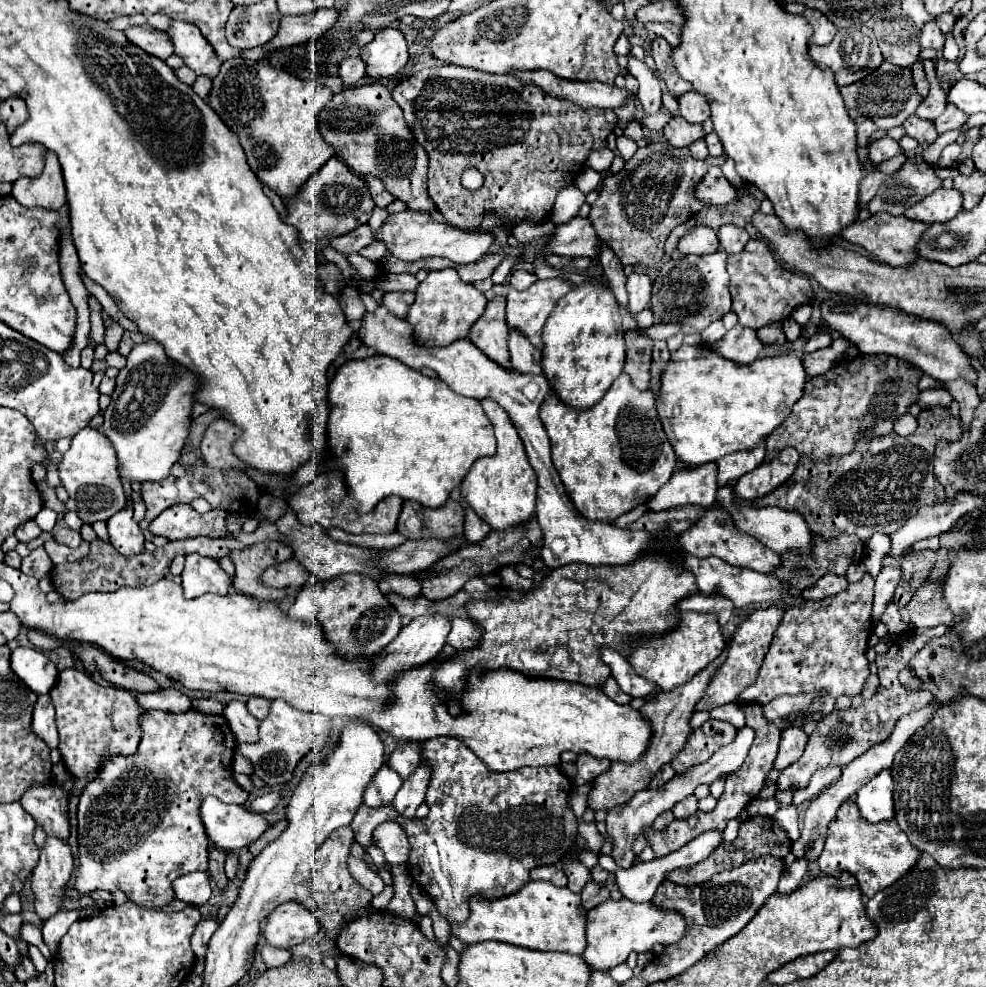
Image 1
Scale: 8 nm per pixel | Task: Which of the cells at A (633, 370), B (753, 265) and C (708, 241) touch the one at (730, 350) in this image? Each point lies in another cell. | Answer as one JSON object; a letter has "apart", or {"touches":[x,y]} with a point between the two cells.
{"A":"apart","B":{"touches":[748,325]},"C":"apart"}

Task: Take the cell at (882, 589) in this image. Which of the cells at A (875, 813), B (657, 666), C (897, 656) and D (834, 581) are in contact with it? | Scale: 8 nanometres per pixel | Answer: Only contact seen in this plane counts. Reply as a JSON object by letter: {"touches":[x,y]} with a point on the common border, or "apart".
{"A":"apart","B":"apart","C":"apart","D":"apart"}

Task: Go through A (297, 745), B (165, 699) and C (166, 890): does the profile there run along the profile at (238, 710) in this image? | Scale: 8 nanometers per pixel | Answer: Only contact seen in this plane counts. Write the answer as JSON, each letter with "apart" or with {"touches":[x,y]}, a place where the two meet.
{"A":{"touches":[257,736]},"B":"apart","C":{"touches":[229,727]}}

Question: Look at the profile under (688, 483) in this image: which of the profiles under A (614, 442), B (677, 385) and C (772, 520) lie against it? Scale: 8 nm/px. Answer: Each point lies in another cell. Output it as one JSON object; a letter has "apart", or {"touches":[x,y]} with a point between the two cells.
{"A":{"touches":[662,486]},"B":{"touches":[704,463]},"C":{"touches":[715,496]}}

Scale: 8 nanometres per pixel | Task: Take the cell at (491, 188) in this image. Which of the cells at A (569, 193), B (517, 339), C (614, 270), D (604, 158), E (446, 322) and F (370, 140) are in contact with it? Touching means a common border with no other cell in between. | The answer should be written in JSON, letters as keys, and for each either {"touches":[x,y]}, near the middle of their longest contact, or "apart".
{"A":{"touches":[555,195]},"B":"apart","C":"apart","D":{"touches":[590,151]},"E":"apart","F":{"touches":[418,144]}}

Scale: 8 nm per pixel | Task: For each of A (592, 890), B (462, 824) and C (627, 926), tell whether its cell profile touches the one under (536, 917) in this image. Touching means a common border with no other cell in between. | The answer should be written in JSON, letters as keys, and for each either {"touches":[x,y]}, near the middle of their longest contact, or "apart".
{"A":{"touches":[581,904]},"B":{"touches":[487,899]},"C":{"touches":[585,933]}}

